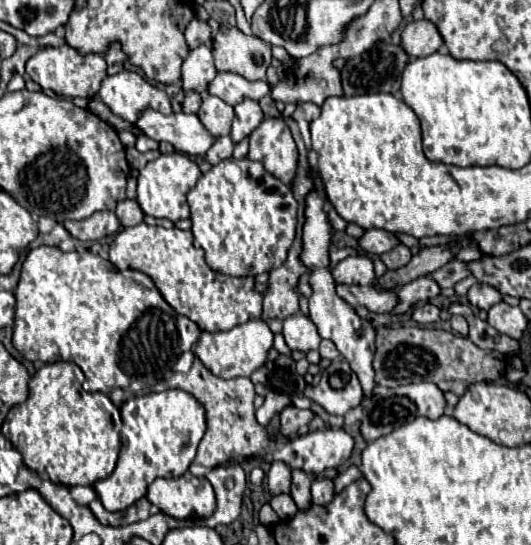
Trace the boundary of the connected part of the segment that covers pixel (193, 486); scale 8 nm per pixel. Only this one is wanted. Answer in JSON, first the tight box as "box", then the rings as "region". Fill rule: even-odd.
{"box":[147,472,215,520],"region":[[[185,472],[183,476],[179,478],[157,478],[155,482],[149,484],[149,490],[147,490],[147,500],[157,506],[161,512],[165,512],[167,516],[173,516],[177,520],[183,520],[183,518],[207,518],[215,512],[215,494],[213,494],[213,488],[209,484],[207,478],[197,478],[189,472]]]}

